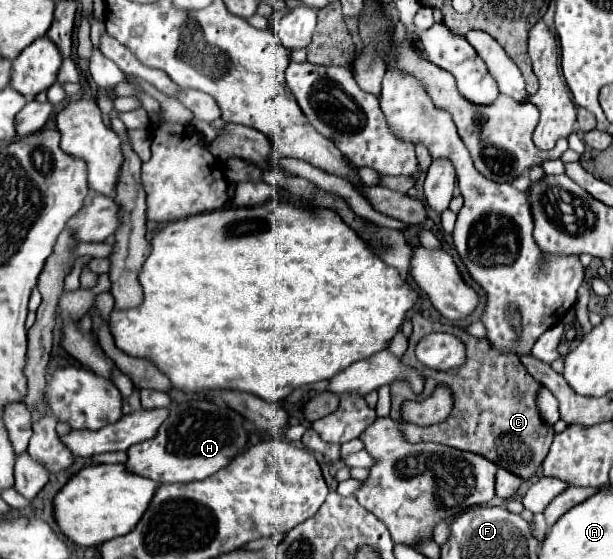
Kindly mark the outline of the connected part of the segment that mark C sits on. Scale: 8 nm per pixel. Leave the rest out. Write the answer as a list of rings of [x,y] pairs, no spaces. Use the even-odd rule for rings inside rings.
[[[413,314],[413,334],[409,338],[409,348],[403,354],[403,364],[413,366],[415,370],[423,370],[427,376],[429,390],[435,390],[435,386],[445,384],[451,390],[453,396],[453,410],[447,416],[447,420],[431,426],[417,426],[403,422],[401,406],[405,400],[413,400],[413,394],[409,388],[405,388],[405,382],[395,382],[391,386],[391,418],[401,422],[401,432],[405,434],[407,442],[437,442],[445,444],[457,450],[479,454],[491,462],[495,462],[499,468],[505,468],[519,476],[521,480],[531,480],[539,470],[541,464],[549,452],[549,446],[553,442],[553,426],[545,424],[539,414],[537,394],[541,384],[533,380],[533,376],[525,370],[525,366],[519,362],[519,358],[513,352],[499,352],[487,338],[475,338],[469,332],[451,324],[439,324],[429,322],[421,314]],[[433,332],[449,333],[465,344],[467,360],[463,366],[437,372],[427,368],[415,358],[415,346],[417,342]]]

